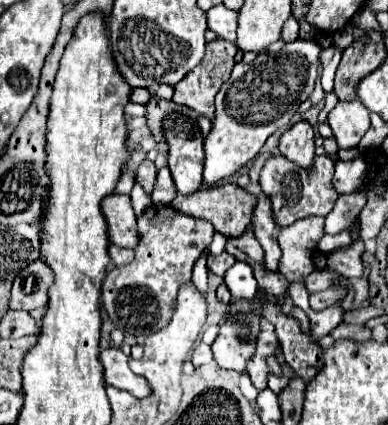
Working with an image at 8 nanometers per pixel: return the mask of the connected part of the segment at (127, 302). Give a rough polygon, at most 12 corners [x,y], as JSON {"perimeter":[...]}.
{"perimeter":[[168,205],[138,217],[102,305],[130,335],[168,325],[214,227]]}

